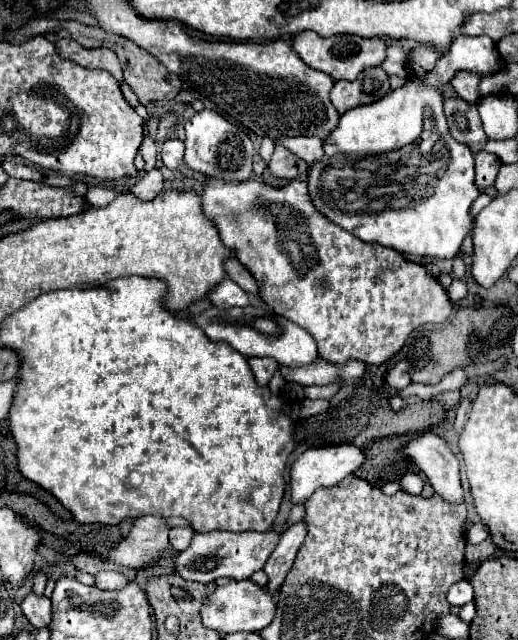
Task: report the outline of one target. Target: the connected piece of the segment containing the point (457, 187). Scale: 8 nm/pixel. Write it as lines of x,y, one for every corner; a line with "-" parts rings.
432,70
424,78
418,78
418,76
408,78
406,86
392,90
388,96
384,96
376,104
368,104
368,106
352,108
352,112
344,112
340,116
340,124
322,142
324,144
324,160
312,164
310,170
308,170
308,194
310,194
310,200
312,200
314,208
320,214
324,214
328,220
332,220
334,224
338,224
344,230
352,232
354,236
358,236
364,242
380,244
380,246
386,246
386,248
394,248
400,254
416,254
416,256
432,256
432,258
454,258
458,254
460,246
462,246
464,236
472,230
474,218
470,216
470,204
478,198
480,190
474,184
474,154
472,154
472,150
466,144
460,144
460,142
456,142
452,138
452,134
448,130
446,116
442,112
446,82
448,80
446,80
446,76
440,70

